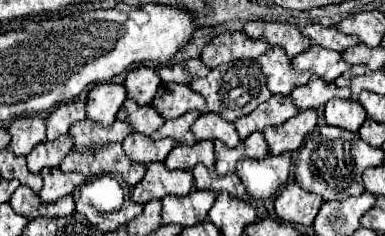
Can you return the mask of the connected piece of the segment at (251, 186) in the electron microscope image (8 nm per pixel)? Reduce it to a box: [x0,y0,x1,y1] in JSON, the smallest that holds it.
[237,154,291,198]

